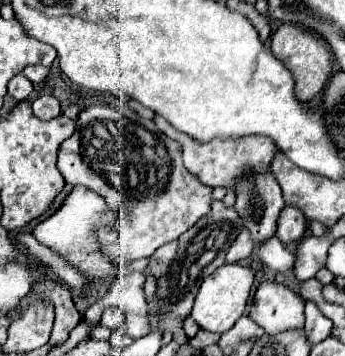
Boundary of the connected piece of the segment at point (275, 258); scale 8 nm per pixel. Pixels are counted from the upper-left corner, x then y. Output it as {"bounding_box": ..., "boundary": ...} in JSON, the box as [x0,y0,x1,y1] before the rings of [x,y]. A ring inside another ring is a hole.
{"bounding_box":[254,238,294,272],"boundary":[[[270,238],[270,242],[266,242],[266,246],[260,246],[254,250],[258,254],[258,258],[270,266],[276,272],[292,272],[294,270],[294,254],[282,246],[282,242],[278,242],[278,238]]]}

